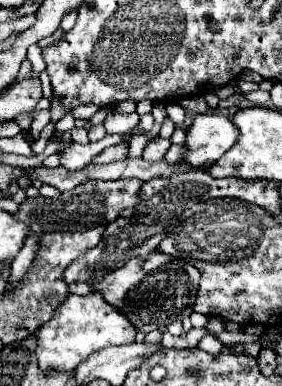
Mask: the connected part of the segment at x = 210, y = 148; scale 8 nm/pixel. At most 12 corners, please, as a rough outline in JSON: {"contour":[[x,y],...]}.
{"contour":[[197,115],[183,161],[215,163],[237,141],[227,115]]}

